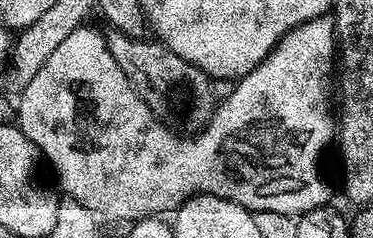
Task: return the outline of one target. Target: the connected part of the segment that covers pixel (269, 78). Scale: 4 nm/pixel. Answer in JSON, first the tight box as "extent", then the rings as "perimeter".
{"extent":[18,16,338,220],"perimeter":[[[332,16],[306,20],[298,24],[290,32],[286,32],[280,37],[274,49],[259,62],[244,78],[235,83],[230,96],[217,105],[212,113],[212,118],[208,121],[203,130],[191,135],[181,136],[177,131],[164,125],[160,119],[154,117],[143,100],[134,92],[130,80],[118,68],[114,56],[110,56],[110,48],[106,48],[106,40],[101,31],[96,31],[92,24],[85,24],[70,32],[58,48],[54,48],[50,60],[38,68],[38,73],[30,84],[26,84],[24,89],[19,91],[20,106],[18,102],[18,125],[22,133],[29,138],[37,151],[56,169],[56,178],[60,181],[60,186],[65,195],[78,200],[79,204],[84,204],[97,216],[105,214],[108,218],[128,218],[135,220],[138,218],[151,218],[153,216],[164,216],[169,212],[179,210],[180,206],[187,198],[193,198],[195,194],[209,194],[210,196],[222,196],[234,204],[244,206],[250,211],[261,210],[262,212],[286,212],[287,214],[301,215],[307,210],[316,210],[320,206],[329,205],[332,190],[328,187],[328,182],[324,179],[324,174],[320,171],[320,161],[324,158],[324,153],[328,150],[328,145],[334,142],[334,106],[328,101],[334,94],[334,78],[332,82],[332,61],[335,63],[338,58],[338,39],[336,37],[336,19]]]}

